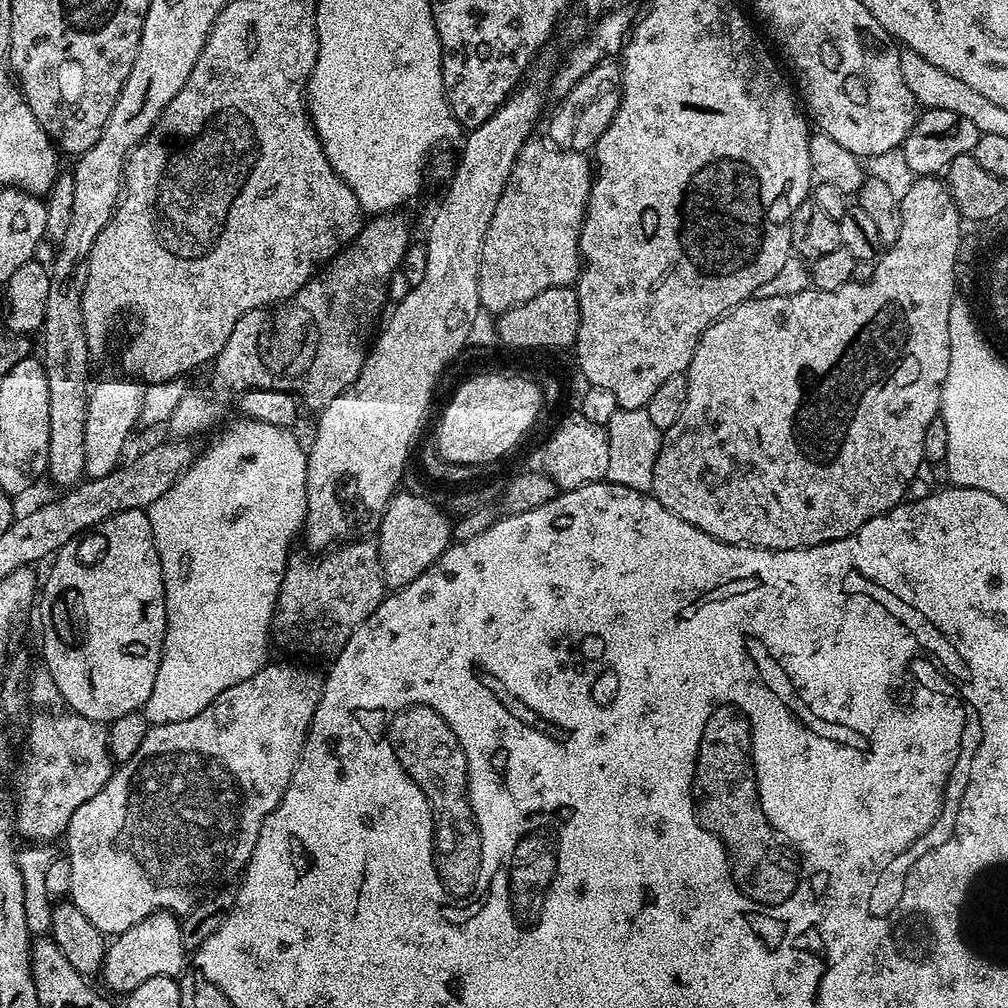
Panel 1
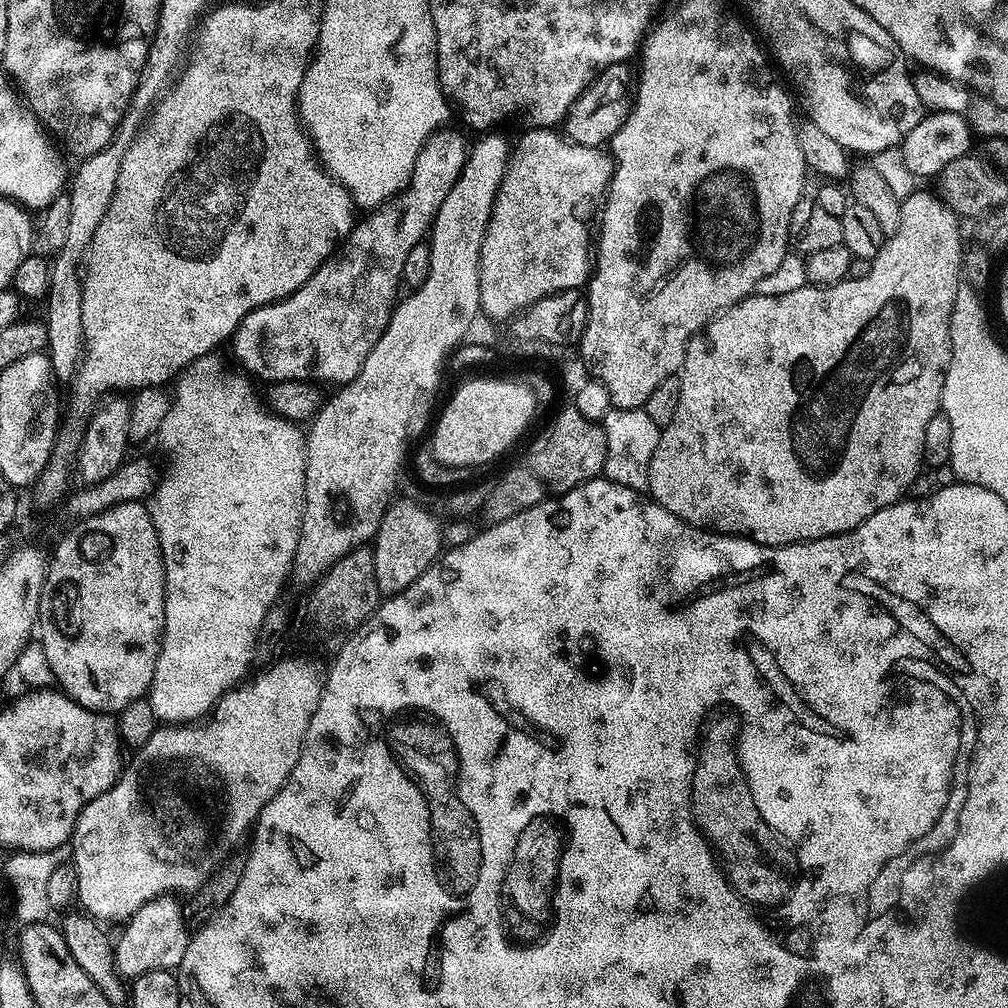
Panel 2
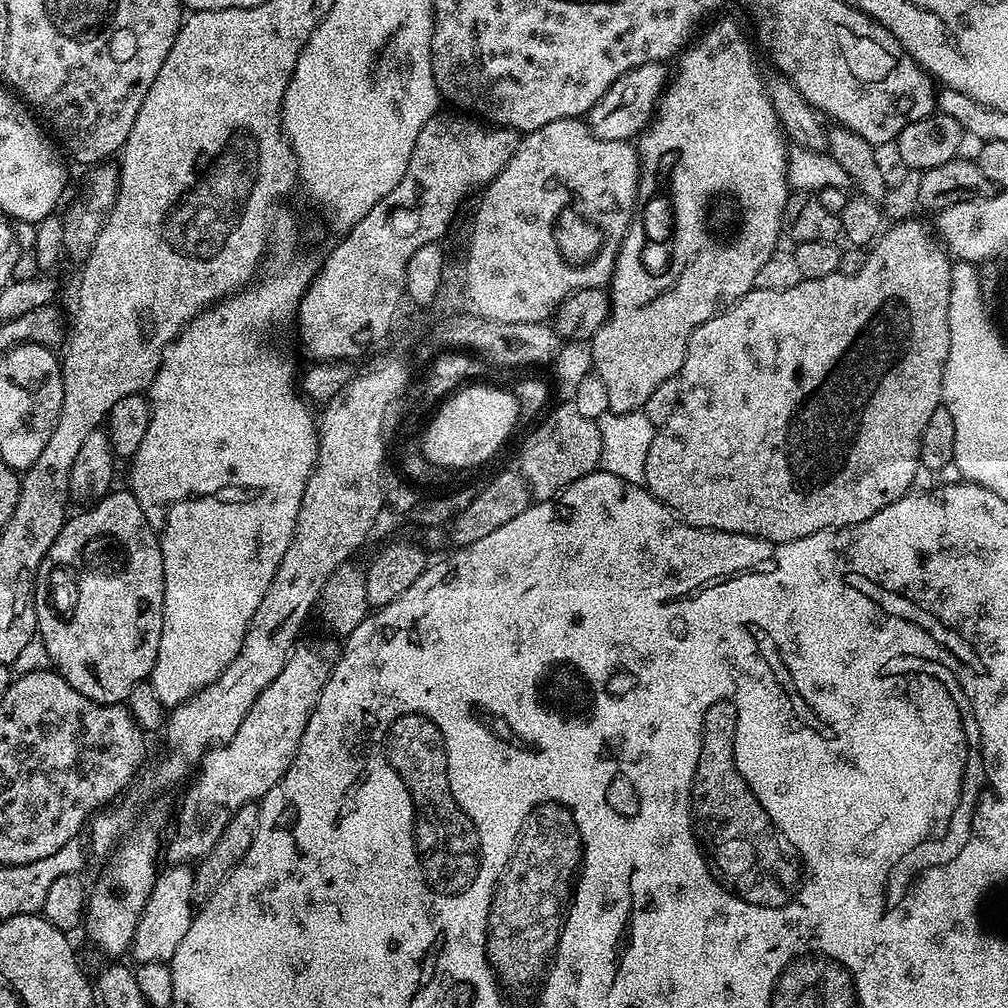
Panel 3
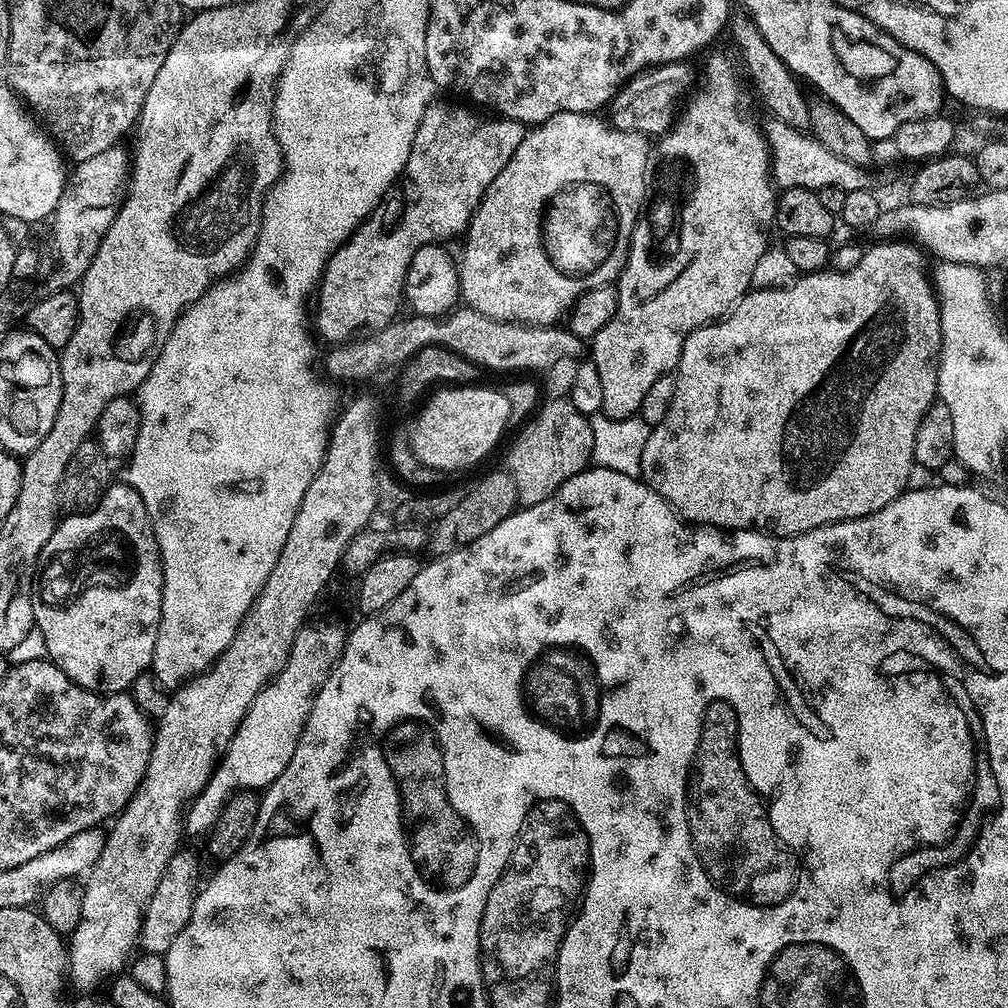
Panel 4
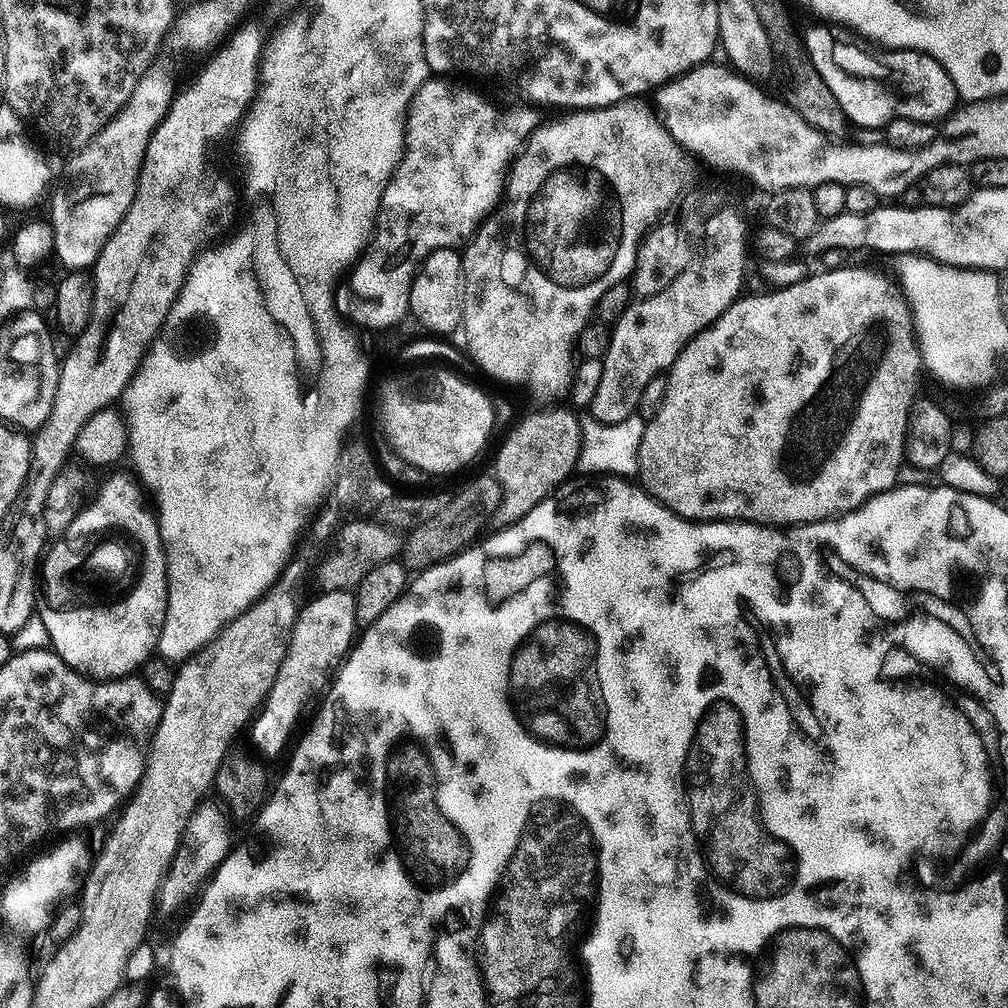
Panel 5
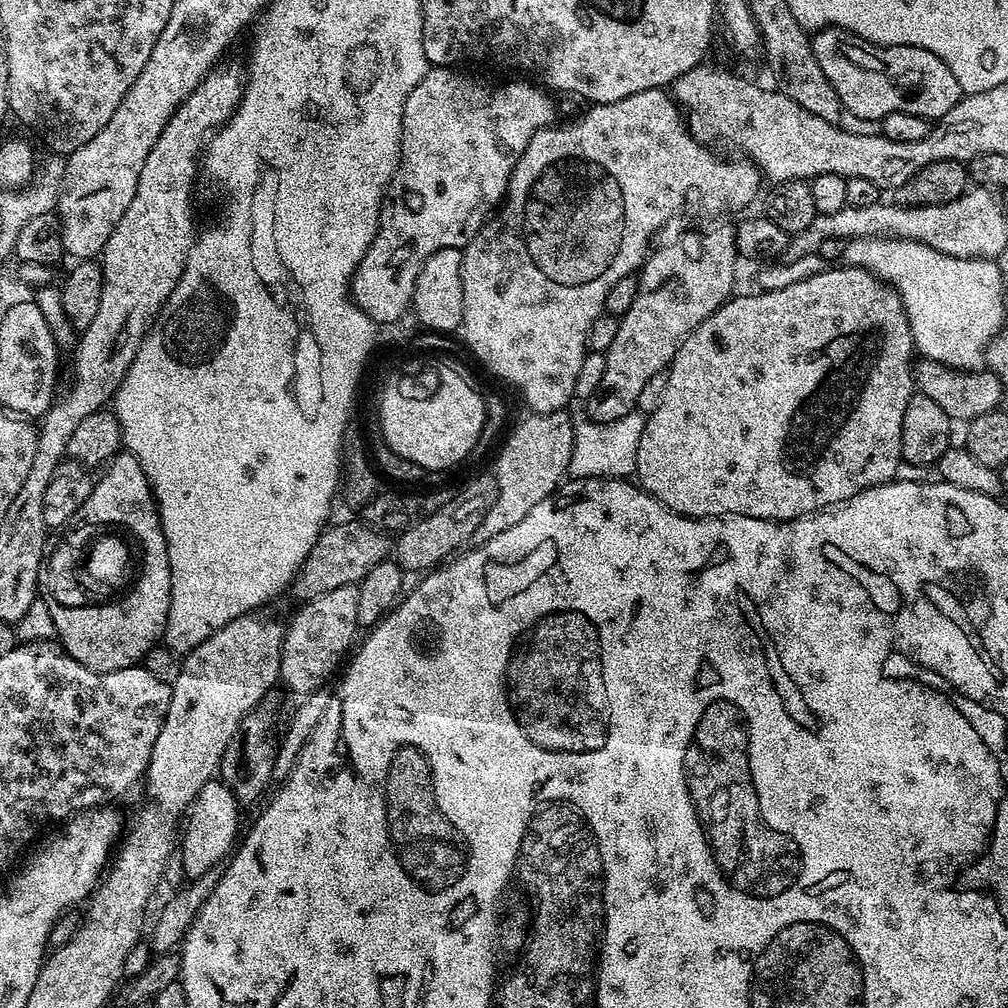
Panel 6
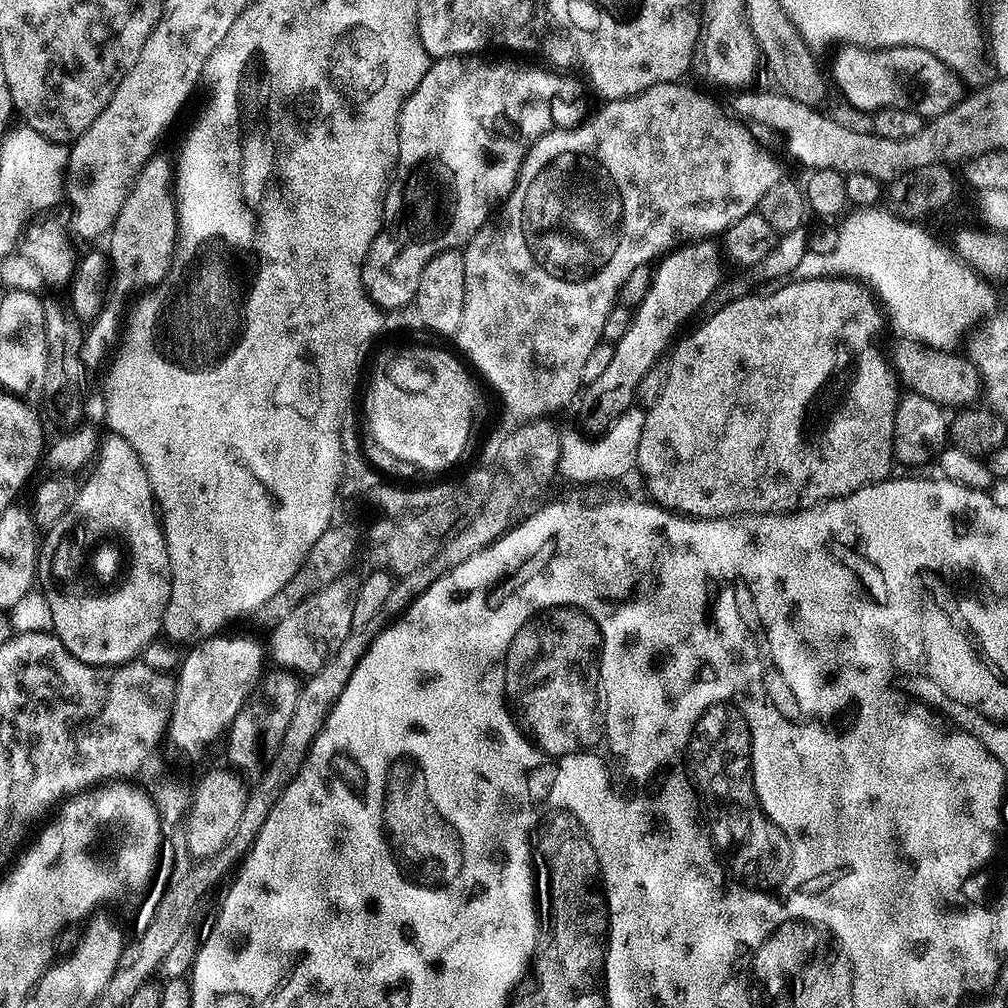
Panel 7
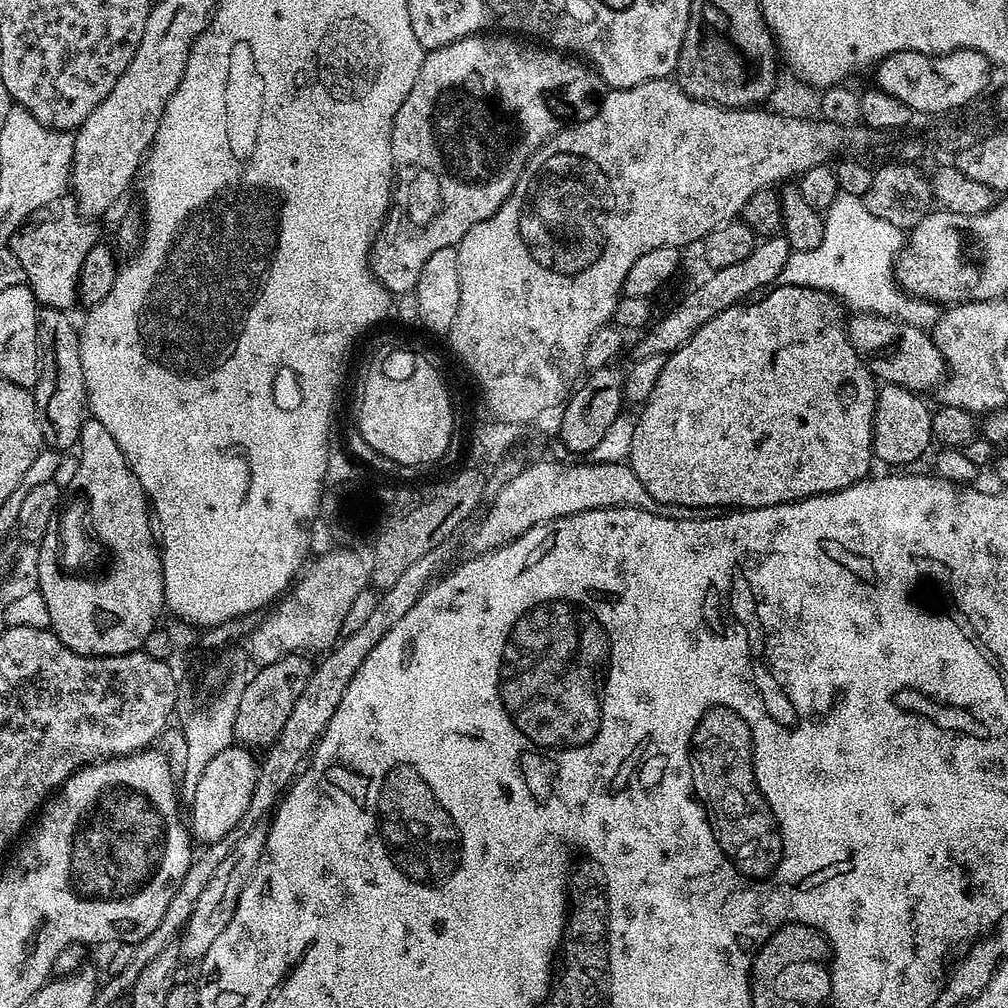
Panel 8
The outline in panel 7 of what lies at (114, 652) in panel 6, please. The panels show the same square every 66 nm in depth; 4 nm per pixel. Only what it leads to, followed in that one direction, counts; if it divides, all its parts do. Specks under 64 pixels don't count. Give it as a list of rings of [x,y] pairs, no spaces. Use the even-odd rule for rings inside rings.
[[[101,435],[88,474],[88,481],[79,485],[74,499],[90,515],[96,516],[107,531],[119,530],[128,537],[129,554],[134,556],[131,575],[125,589],[88,597],[85,602],[55,592],[50,601],[50,618],[52,632],[74,658],[107,668],[109,664],[127,664],[137,659],[145,646],[161,635],[170,602],[172,575],[168,545],[164,542],[162,520],[156,499],[152,497],[152,487],[140,457],[126,438]]]

